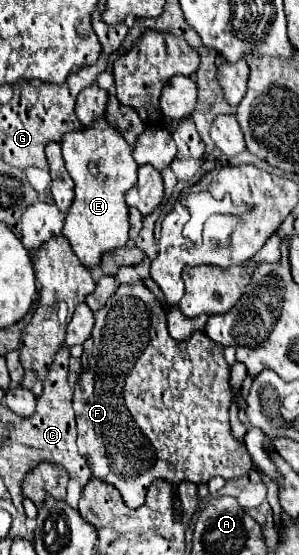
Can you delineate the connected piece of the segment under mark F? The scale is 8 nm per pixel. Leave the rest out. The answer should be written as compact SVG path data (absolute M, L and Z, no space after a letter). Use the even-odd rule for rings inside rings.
M131 281L125 285L119 285L117 293L113 297L109 297L109 301L105 303L103 309L99 309L95 313L95 327L91 337L83 343L83 375L79 379L79 383L75 385L75 393L73 393L73 409L77 415L77 447L79 453L87 459L93 477L103 479L107 483L111 483L113 487L117 487L123 495L125 505L129 505L131 509L137 509L143 505L145 501L145 493L149 489L149 485L157 479L167 479L173 483L179 481L191 481L191 483L207 483L211 477L221 475L225 481L235 479L245 475L251 469L251 457L245 449L243 441L237 441L231 433L231 425L229 425L229 405L231 405L231 391L229 391L229 365L223 359L223 345L217 345L217 341L213 341L211 337L205 337L205 331L195 331L191 335L191 339L187 341L173 341L167 333L167 321L165 321L165 311L161 307L161 303L155 299L155 295L143 285L143 281ZM109 363L133 363L131 369L115 369Z

